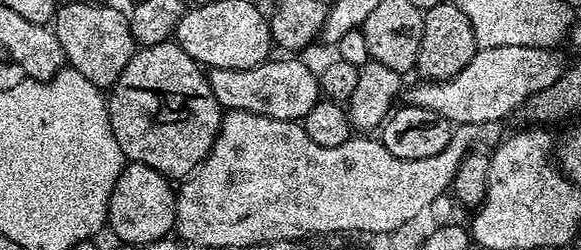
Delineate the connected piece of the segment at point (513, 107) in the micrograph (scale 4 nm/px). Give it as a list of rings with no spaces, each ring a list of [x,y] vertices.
[[[493,46],[479,48],[475,57],[453,78],[418,82],[406,89],[406,103],[413,108],[428,108],[441,114],[452,125],[503,122],[510,112],[518,113],[533,94],[553,86],[565,71],[563,56],[555,48],[533,46]]]

